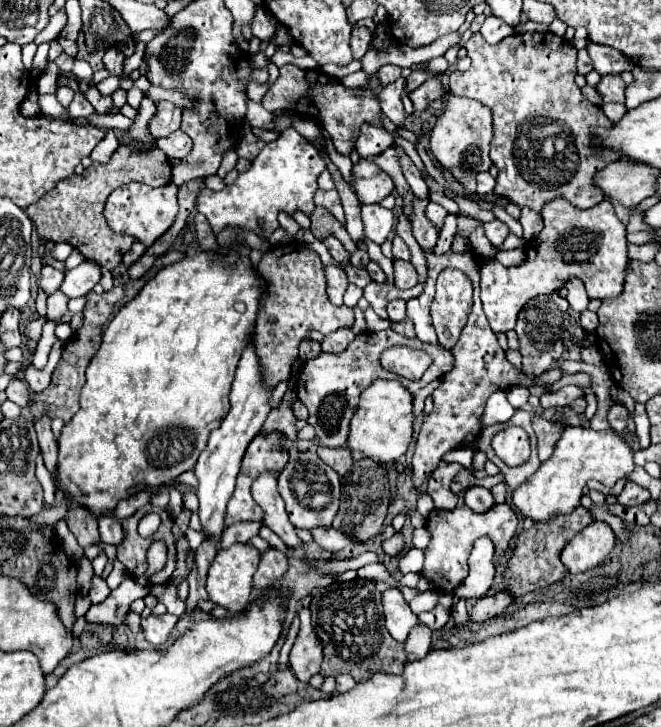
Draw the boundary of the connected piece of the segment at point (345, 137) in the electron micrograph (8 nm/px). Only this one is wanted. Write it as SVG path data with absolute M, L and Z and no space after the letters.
M286 64L280 68L280 76L272 84L272 88L266 92L266 96L262 98L262 106L268 112L282 110L288 114L296 114L300 118L310 116L310 120L326 128L336 152L342 156L350 156L352 148L356 146L362 124L382 126L384 114L382 114L380 100L378 100L378 94L382 92L382 88L384 86L378 74L368 76L366 88L346 88L342 82L328 78L322 70L300 70L294 64Z

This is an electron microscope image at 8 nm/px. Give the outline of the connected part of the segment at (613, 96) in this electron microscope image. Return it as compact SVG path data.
M606 74L600 78L596 90L602 96L604 102L622 102L624 100L624 88L626 84L618 74Z

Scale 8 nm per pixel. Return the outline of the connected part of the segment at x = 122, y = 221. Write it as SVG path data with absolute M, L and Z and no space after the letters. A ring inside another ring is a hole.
M124 184L116 188L104 206L104 216L108 222L108 228L114 234L128 234L136 242L142 242L146 248L150 248L172 224L178 214L178 200L176 200L176 186L160 186L152 188L146 184Z

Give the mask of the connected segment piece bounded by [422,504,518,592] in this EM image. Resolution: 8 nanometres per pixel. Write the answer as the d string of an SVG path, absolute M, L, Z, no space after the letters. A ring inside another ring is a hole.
M496 504L486 514L474 514L468 506L456 506L454 510L432 510L430 512L430 528L426 518L426 530L430 530L430 544L424 550L424 576L440 590L440 592L454 592L468 576L468 556L472 550L474 540L488 536L494 544L494 564L508 552L512 538L518 528L518 518L508 504ZM442 580L454 588L442 588Z

